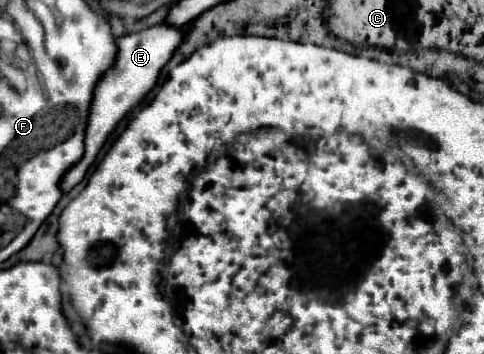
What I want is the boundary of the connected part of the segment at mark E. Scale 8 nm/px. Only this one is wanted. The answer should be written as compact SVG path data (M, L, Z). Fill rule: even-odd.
M158 24L148 30L130 32L130 34L116 38L116 48L118 48L116 60L114 60L112 68L100 76L100 80L96 82L96 88L92 92L86 136L84 136L84 156L72 168L68 168L60 180L64 194L70 192L78 182L82 182L82 178L86 176L86 170L96 160L96 154L104 146L106 138L114 132L118 122L154 88L160 68L170 60L178 42L182 42L182 34L186 34L186 26L174 28L168 24Z

